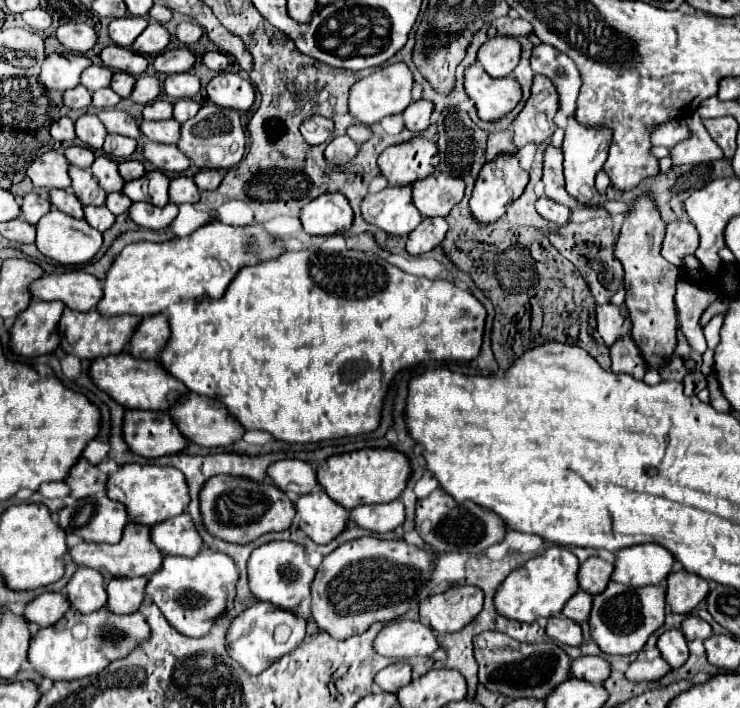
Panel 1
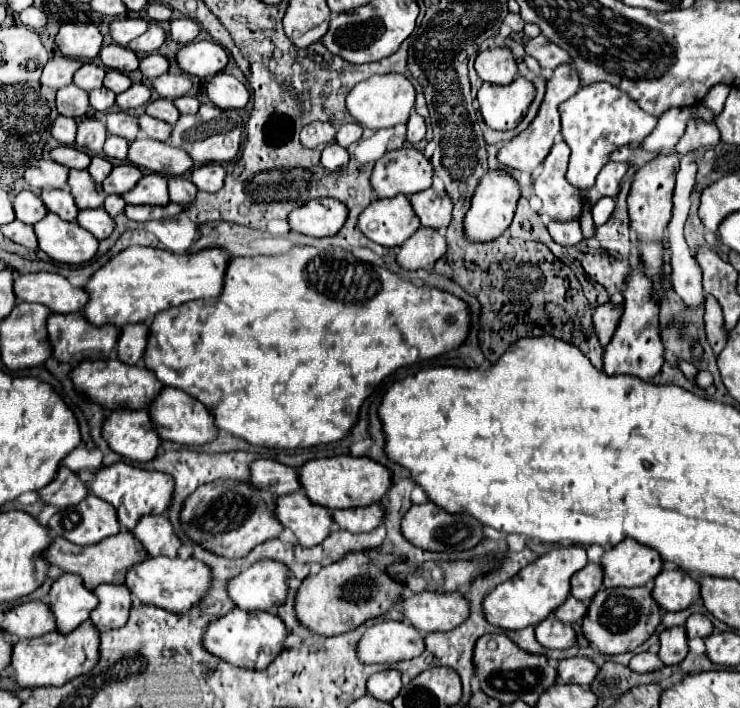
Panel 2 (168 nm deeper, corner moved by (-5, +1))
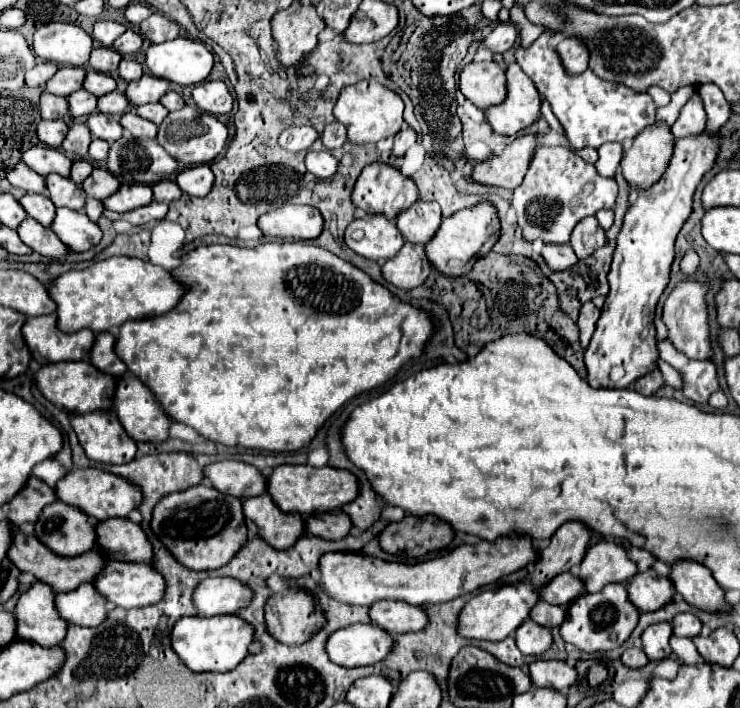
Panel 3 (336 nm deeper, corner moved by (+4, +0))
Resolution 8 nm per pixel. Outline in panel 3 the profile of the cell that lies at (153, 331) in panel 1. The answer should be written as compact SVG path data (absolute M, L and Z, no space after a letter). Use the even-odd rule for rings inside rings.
M110 332L96 334L96 340L90 348L90 364L96 370L110 374L114 378L126 372L126 366L122 366L122 360L114 354L114 336Z

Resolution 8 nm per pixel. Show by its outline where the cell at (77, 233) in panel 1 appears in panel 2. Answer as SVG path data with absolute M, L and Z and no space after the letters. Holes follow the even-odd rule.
M47 213L39 223L35 223L35 235L39 249L43 249L53 261L67 265L87 263L99 247L97 237L75 221L63 221L55 213Z

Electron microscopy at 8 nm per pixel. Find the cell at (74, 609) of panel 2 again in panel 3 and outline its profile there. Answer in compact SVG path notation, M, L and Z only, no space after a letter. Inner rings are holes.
M34 582L20 594L14 610L16 640L36 642L44 648L54 648L66 636L68 622L58 618L54 610L54 592L42 582Z

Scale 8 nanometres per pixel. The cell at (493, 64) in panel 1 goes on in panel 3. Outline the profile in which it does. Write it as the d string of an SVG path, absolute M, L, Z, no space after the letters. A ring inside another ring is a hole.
M470 62L460 72L460 92L476 108L486 110L506 100L504 68L496 62Z

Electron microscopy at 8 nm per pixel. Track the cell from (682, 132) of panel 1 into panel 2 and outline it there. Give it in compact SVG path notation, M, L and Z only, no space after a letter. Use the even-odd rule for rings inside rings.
M595 83L581 87L567 103L561 105L561 133L571 147L571 159L567 169L567 181L577 189L591 189L599 171L609 163L609 155L627 143L643 143L643 139L657 127L657 119L643 113L635 101L623 91L607 83Z

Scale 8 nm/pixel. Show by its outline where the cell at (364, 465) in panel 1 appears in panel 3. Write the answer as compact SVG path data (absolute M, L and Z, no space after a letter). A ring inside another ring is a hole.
M276 466L268 476L268 492L274 504L282 512L296 512L296 514L312 514L312 512L330 512L340 510L346 502L352 502L358 496L358 482L356 476L348 470L336 470L330 466L312 468L312 466Z

